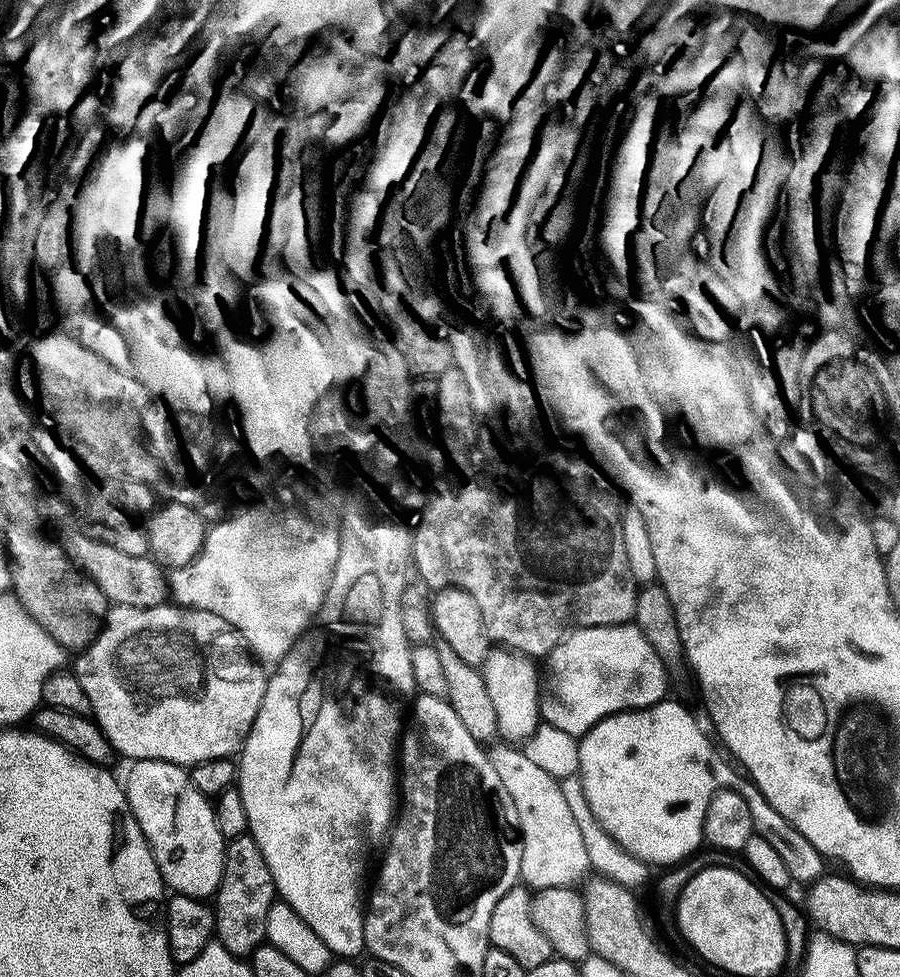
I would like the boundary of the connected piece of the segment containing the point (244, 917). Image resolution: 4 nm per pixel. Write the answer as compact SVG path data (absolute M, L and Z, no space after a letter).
M243 834L235 837L227 845L224 858L224 881L220 883L220 891L214 897L215 935L226 951L239 958L251 957L265 939L264 927L270 899L268 900L266 889L252 888L252 884L271 885L272 875L269 874L264 855L260 853L260 847L256 845L251 835Z

